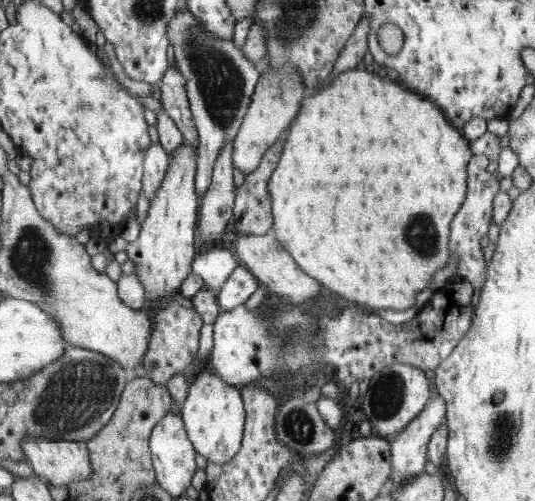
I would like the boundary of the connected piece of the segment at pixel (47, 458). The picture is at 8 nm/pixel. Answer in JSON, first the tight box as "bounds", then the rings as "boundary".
{"bounds":[22,437,92,485],"boundary":[[[28,437],[22,441],[22,449],[36,477],[46,479],[50,485],[88,481],[92,475],[88,443]]]}

